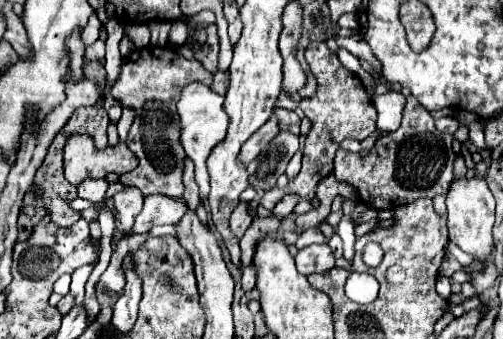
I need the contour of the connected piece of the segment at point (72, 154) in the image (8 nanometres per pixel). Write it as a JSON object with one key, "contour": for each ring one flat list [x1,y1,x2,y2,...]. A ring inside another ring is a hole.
{"contour":[[70,135,64,145,64,177,72,185,80,185,88,177,106,177,110,173,124,175,138,165,136,155,128,145,96,149,92,137]]}

